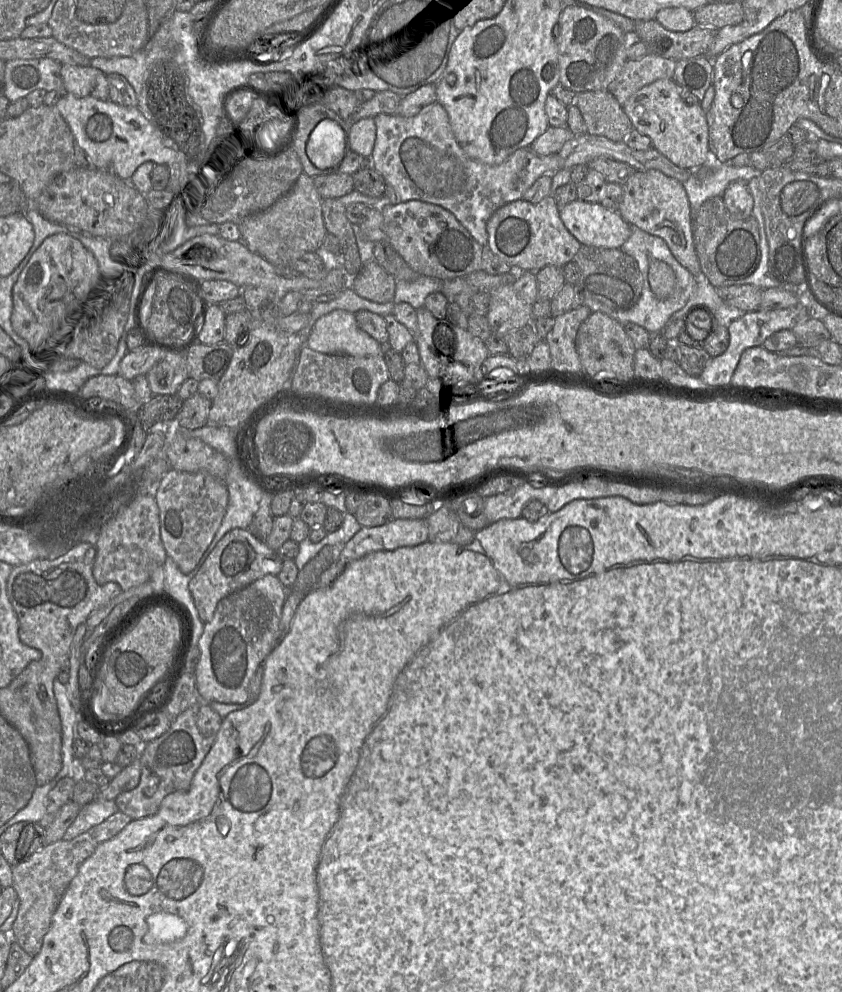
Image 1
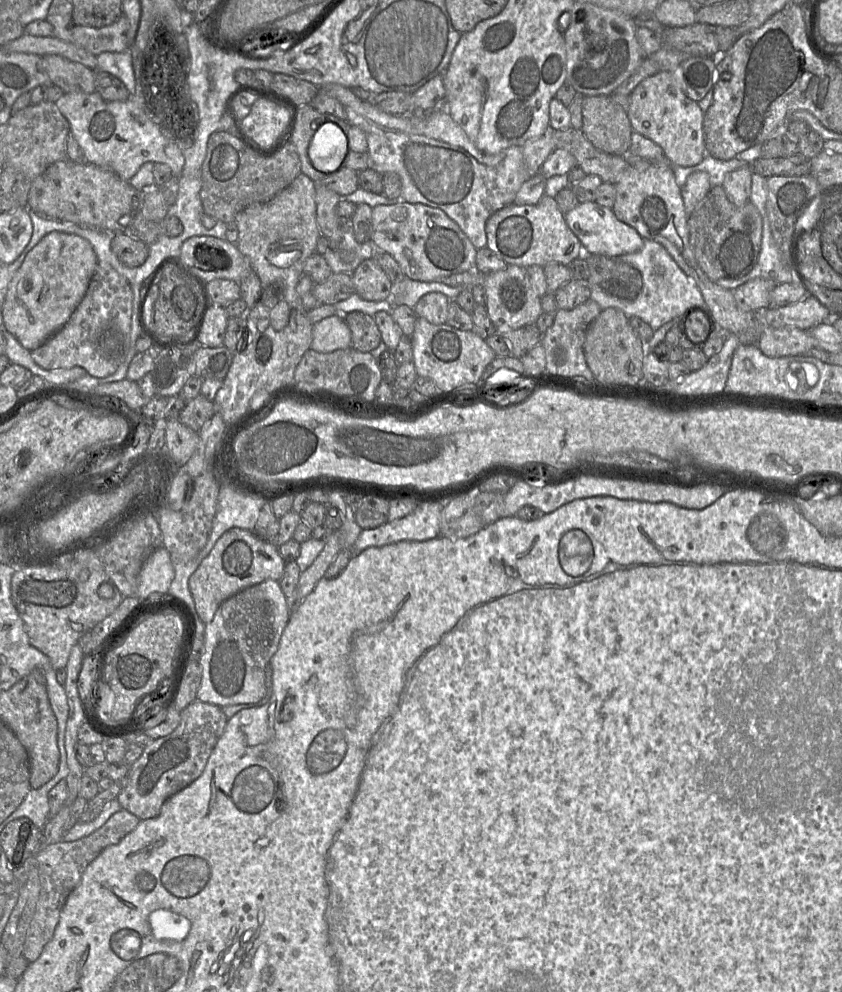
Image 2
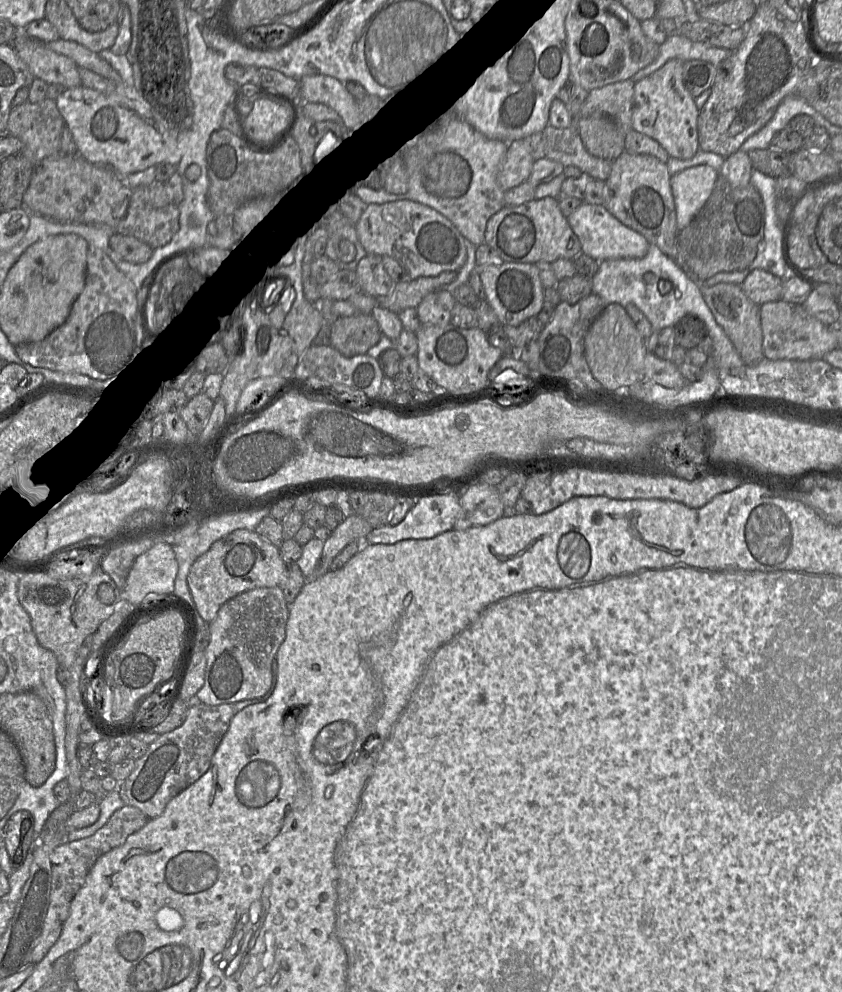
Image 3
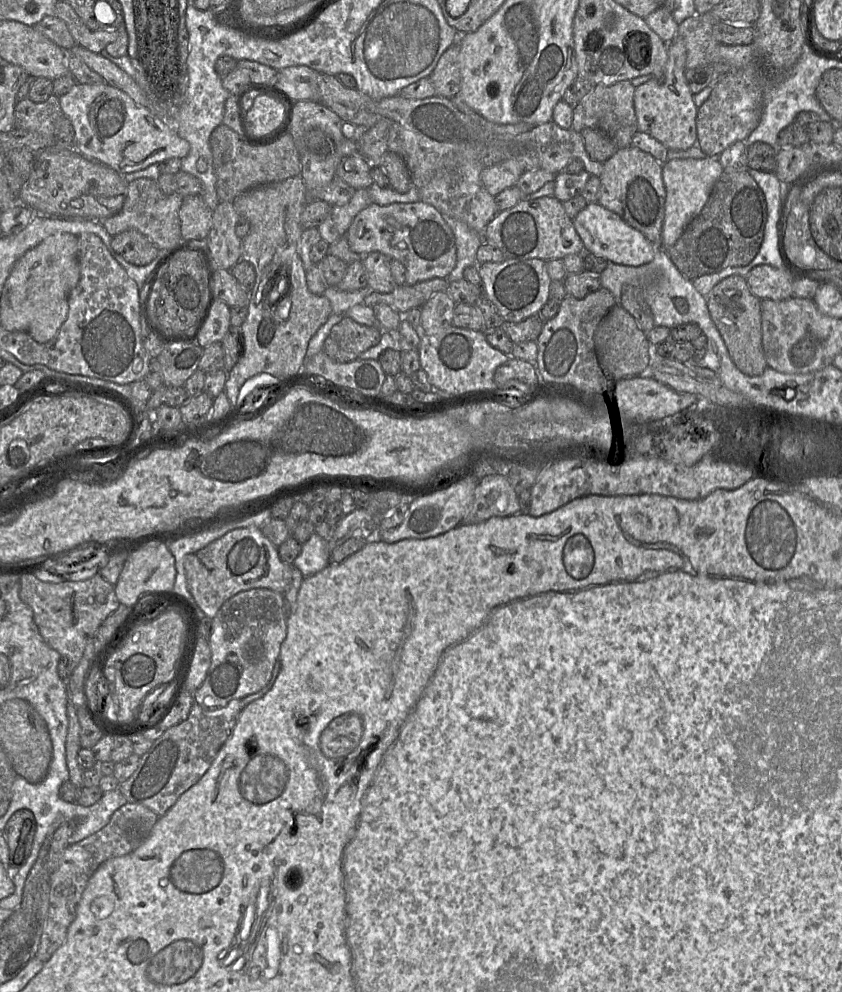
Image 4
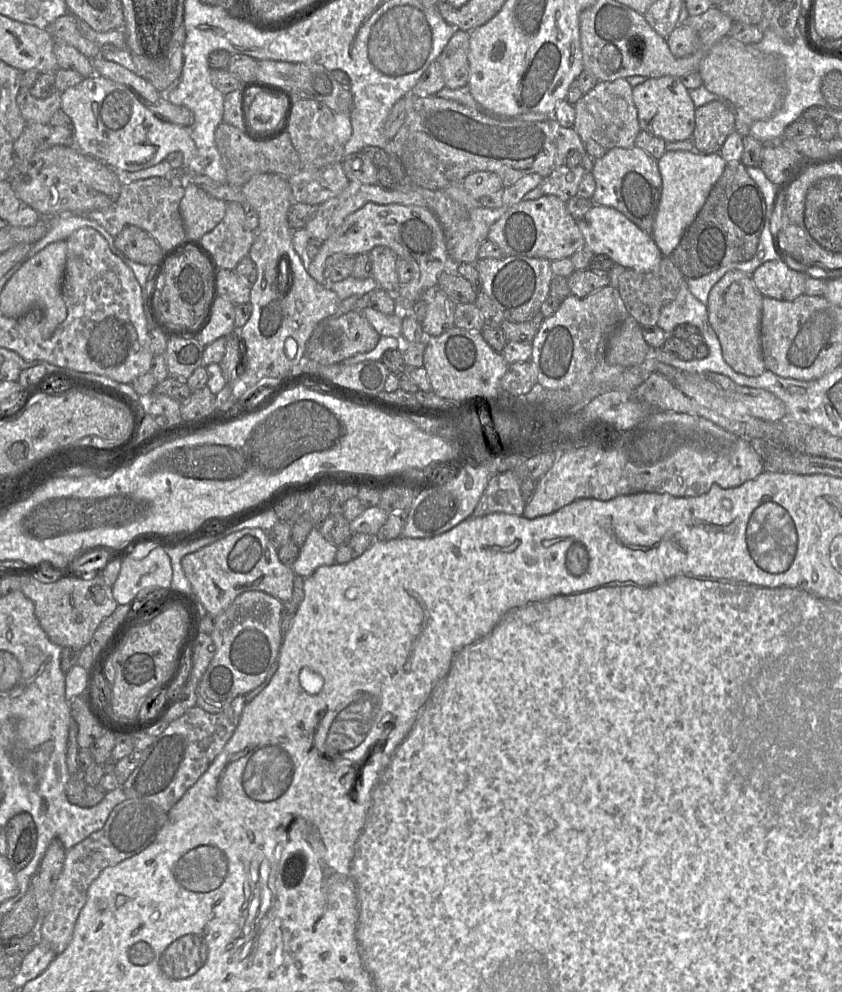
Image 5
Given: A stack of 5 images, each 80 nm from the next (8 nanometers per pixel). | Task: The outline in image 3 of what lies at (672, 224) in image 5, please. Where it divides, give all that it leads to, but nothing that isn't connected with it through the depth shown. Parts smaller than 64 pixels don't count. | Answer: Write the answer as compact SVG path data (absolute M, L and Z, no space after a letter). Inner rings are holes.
M709 165L692 166L671 176L670 185L679 231L684 229L703 207L719 176L719 171Z

